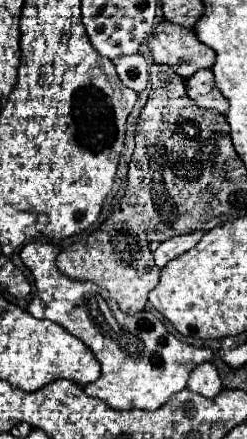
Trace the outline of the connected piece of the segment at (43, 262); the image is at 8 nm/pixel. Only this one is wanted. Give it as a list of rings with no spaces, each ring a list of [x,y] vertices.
[[[39,239],[29,241],[21,249],[21,261],[33,273],[37,287],[27,311],[37,319],[59,323],[93,351],[101,365],[101,377],[95,383],[85,385],[85,393],[89,397],[97,397],[119,411],[155,411],[173,393],[185,389],[193,365],[213,359],[213,351],[209,347],[193,347],[179,341],[153,313],[139,311],[137,315],[127,315],[103,287],[97,287],[91,281],[75,281],[59,273],[55,265],[59,251],[61,249],[57,245],[41,243]]]

